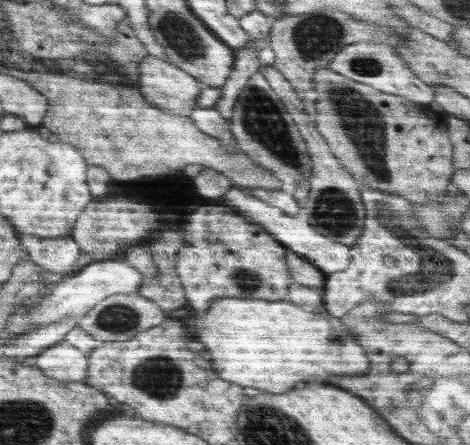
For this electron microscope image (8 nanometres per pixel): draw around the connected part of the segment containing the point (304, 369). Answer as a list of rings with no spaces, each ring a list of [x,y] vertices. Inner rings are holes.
[[[238,297],[215,298],[209,306],[204,312],[197,312],[198,316],[182,320],[186,328],[192,328],[196,340],[204,344],[212,368],[226,382],[280,394],[298,382],[312,380],[314,374],[318,380],[328,380],[330,374],[344,376],[368,370],[364,350],[350,336],[346,336],[346,340],[332,338],[325,313],[304,312],[286,300],[272,302]]]

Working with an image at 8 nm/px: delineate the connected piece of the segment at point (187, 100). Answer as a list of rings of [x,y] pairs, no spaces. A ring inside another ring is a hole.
[[[151,54],[140,61],[139,72],[141,93],[155,107],[182,116],[189,116],[197,106],[197,98],[203,84],[180,70],[177,66]]]

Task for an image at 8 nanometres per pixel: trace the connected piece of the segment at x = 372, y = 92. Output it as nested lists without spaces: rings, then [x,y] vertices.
[[[317,68],[311,81],[317,130],[326,139],[332,154],[362,188],[380,189],[417,204],[439,202],[445,198],[454,171],[451,163],[453,144],[448,134],[446,113],[435,111],[429,104],[413,103],[398,95],[376,92],[375,88],[350,80],[329,68]]]

